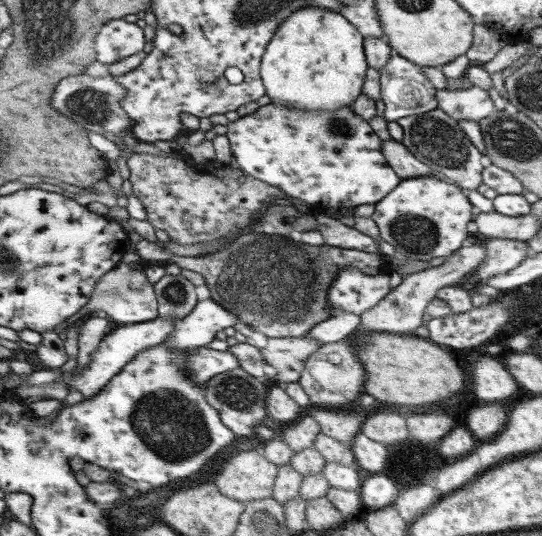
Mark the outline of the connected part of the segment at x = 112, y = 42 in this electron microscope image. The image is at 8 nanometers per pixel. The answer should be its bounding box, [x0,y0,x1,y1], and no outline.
[97,18,146,64]

